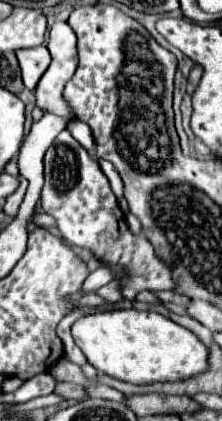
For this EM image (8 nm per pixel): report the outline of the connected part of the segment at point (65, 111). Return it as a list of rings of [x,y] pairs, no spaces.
[[[56,22],[50,28],[48,50],[52,54],[52,64],[34,90],[36,104],[44,112],[52,112],[66,120],[74,120],[70,108],[66,108],[66,102],[62,98],[62,90],[64,90],[66,82],[74,76],[74,72],[78,68],[76,34],[68,26],[68,22]]]

